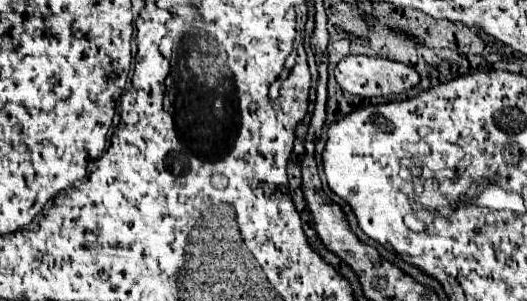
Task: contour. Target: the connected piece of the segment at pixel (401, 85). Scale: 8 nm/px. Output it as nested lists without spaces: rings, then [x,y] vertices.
[[[345,56],[337,68],[335,68],[337,84],[355,96],[363,98],[375,98],[375,96],[391,96],[391,94],[403,94],[419,84],[419,74],[401,62],[393,62],[387,58],[369,58],[369,56]]]

